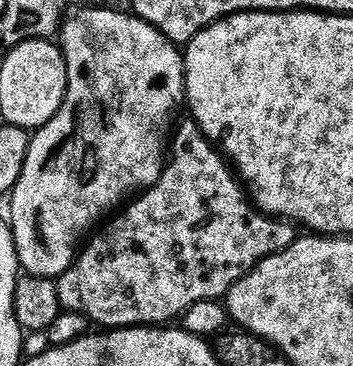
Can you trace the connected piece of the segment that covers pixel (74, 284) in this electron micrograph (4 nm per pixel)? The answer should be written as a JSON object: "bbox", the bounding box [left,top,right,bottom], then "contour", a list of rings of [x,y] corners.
{"bbox":[56,120,299,330],"contour":[[[186,120],[182,126],[180,123],[179,129],[172,135],[171,153],[168,155],[165,170],[159,176],[159,180],[140,196],[134,197],[113,220],[114,222],[102,234],[94,233],[88,239],[87,245],[78,253],[73,267],[67,272],[63,272],[60,278],[56,279],[62,311],[69,313],[70,310],[73,314],[82,314],[83,317],[90,318],[97,325],[94,327],[108,328],[110,330],[123,330],[126,326],[164,327],[166,324],[172,323],[169,322],[172,318],[173,321],[180,319],[187,308],[191,304],[199,304],[199,300],[224,299],[231,287],[247,272],[254,270],[263,259],[270,258],[272,254],[278,254],[286,250],[299,237],[298,227],[294,223],[280,218],[270,218],[268,214],[264,214],[262,210],[253,205],[250,195],[247,193],[246,187],[239,181],[234,167],[226,161],[220,149],[202,134],[199,127],[197,127],[197,123],[192,120]]]}

